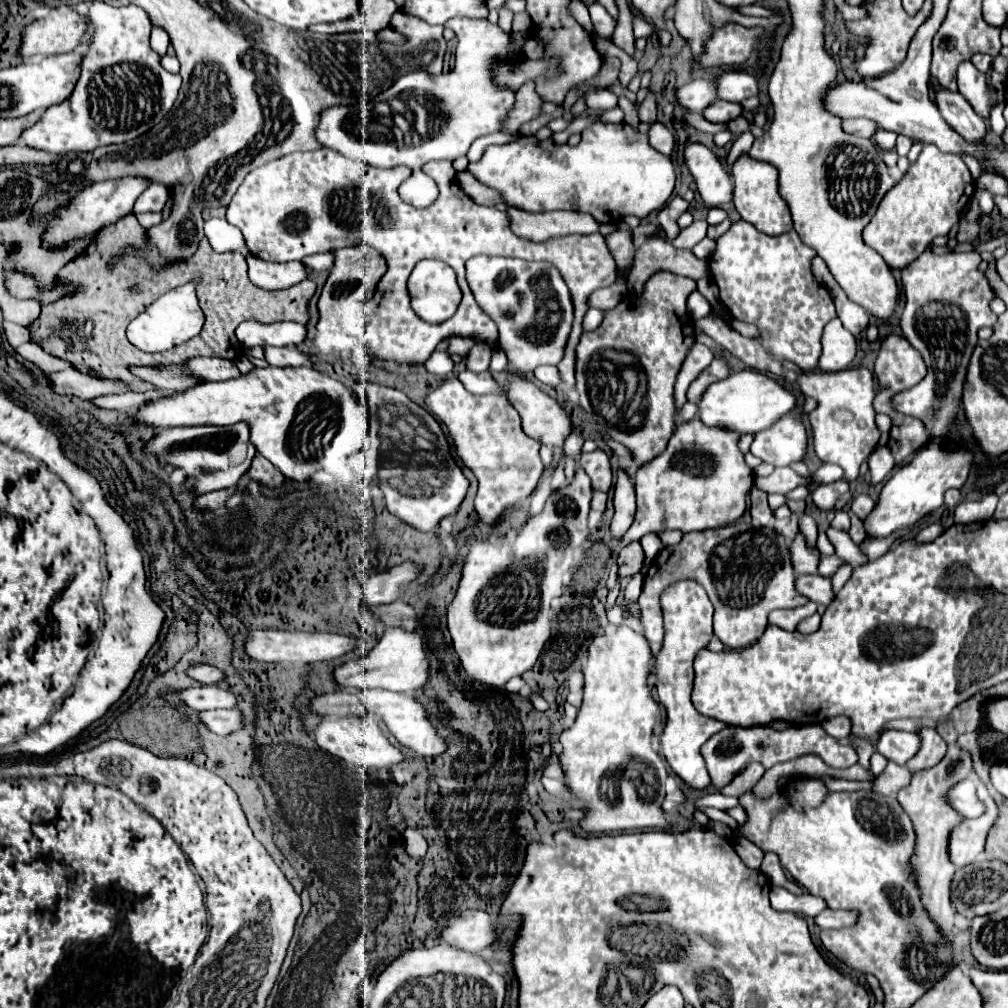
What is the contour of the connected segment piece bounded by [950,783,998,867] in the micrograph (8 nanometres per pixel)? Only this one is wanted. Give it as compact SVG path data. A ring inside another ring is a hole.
M984 783L978 787L978 797L988 807L986 815L982 815L978 819L966 819L950 835L950 859L958 867L972 863L984 851L988 829L996 823L996 817L998 817L998 805L992 799L992 795L988 793Z

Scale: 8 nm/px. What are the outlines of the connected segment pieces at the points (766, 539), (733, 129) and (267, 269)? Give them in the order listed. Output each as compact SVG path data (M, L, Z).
M734 523L710 531L686 533L678 545L664 547L656 555L644 577L642 595L638 599L642 607L640 623L654 657L664 639L660 593L682 579L694 579L706 589L716 607L716 637L730 649L742 649L758 641L768 625L770 611L806 603L806 597L796 591L796 573L792 569L788 541L772 529Z
M742 115L742 117L734 119L734 121L728 121L728 131L738 137L738 135L742 135L744 131L750 131L750 123L748 123L748 119Z
M254 255L248 259L248 275L250 281L266 291L280 291L298 285L300 281L308 279L308 269L302 261L288 261L288 263L274 263L264 261Z

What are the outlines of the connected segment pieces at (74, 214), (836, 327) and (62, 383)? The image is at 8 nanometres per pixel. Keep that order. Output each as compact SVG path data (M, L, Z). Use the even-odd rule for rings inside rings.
M120 177L120 179L112 179L112 181L98 181L90 187L86 187L78 197L72 199L70 207L50 223L50 227L44 235L44 243L50 247L62 247L64 243L68 243L74 237L98 233L102 227L132 213L132 205L134 205L136 197L150 183L152 181L148 181L148 177Z
M838 317L826 325L822 347L824 351L818 365L822 371L842 371L856 357L856 337L842 327Z
M76 369L52 373L50 379L54 383L56 393L76 395L80 399L96 399L96 397L102 397L102 395L120 393L120 391L128 389L128 385L124 381L104 379L104 377L82 373L82 371L76 371Z

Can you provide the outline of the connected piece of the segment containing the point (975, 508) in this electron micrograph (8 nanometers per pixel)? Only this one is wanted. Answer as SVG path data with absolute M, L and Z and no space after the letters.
M994 491L984 493L976 501L964 501L954 509L954 523L972 523L990 519L998 503L998 495Z

